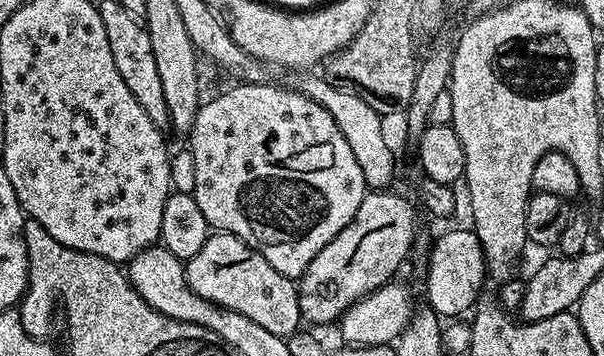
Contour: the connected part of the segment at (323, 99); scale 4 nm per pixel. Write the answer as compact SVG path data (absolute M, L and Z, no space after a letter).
M314 72L307 73L296 88L304 96L316 100L336 120L336 128L344 132L344 140L348 140L348 148L352 148L352 156L356 156L356 164L360 164L360 172L364 172L364 180L371 191L377 192L391 184L390 177L394 174L394 154L390 151L390 142L386 139L386 130L382 127L383 115L371 108L356 92L348 92L344 88L336 88L324 76L318 78Z

